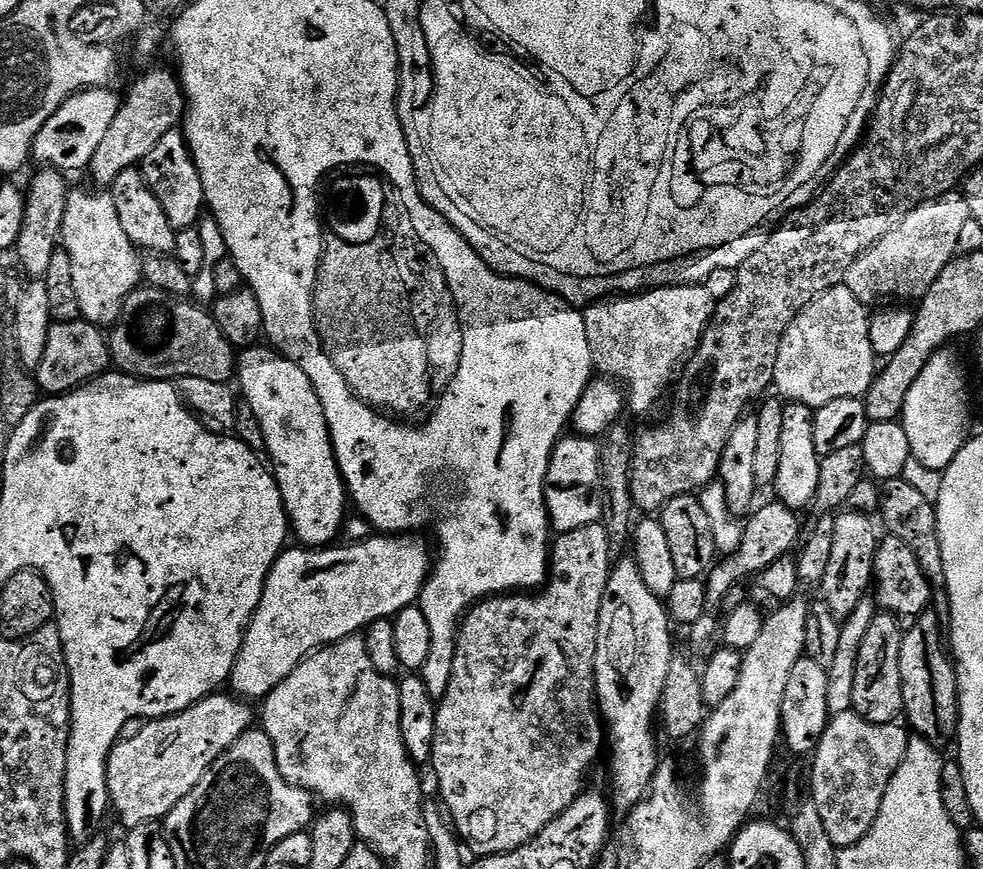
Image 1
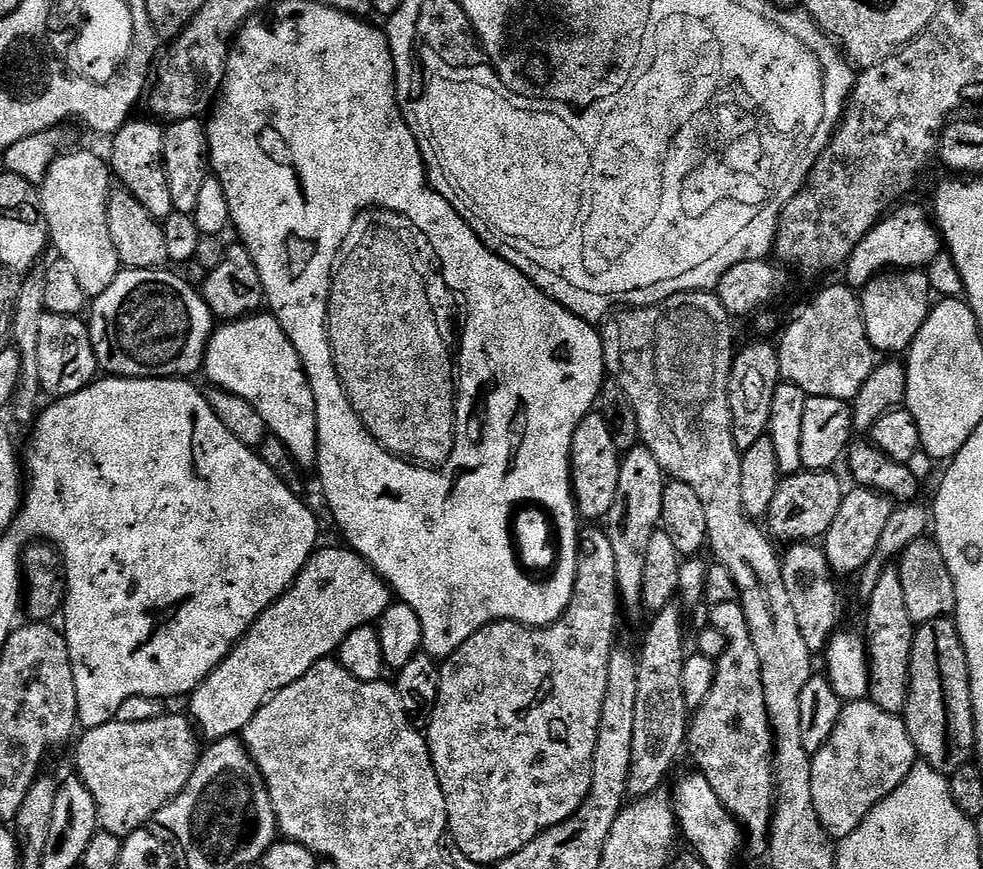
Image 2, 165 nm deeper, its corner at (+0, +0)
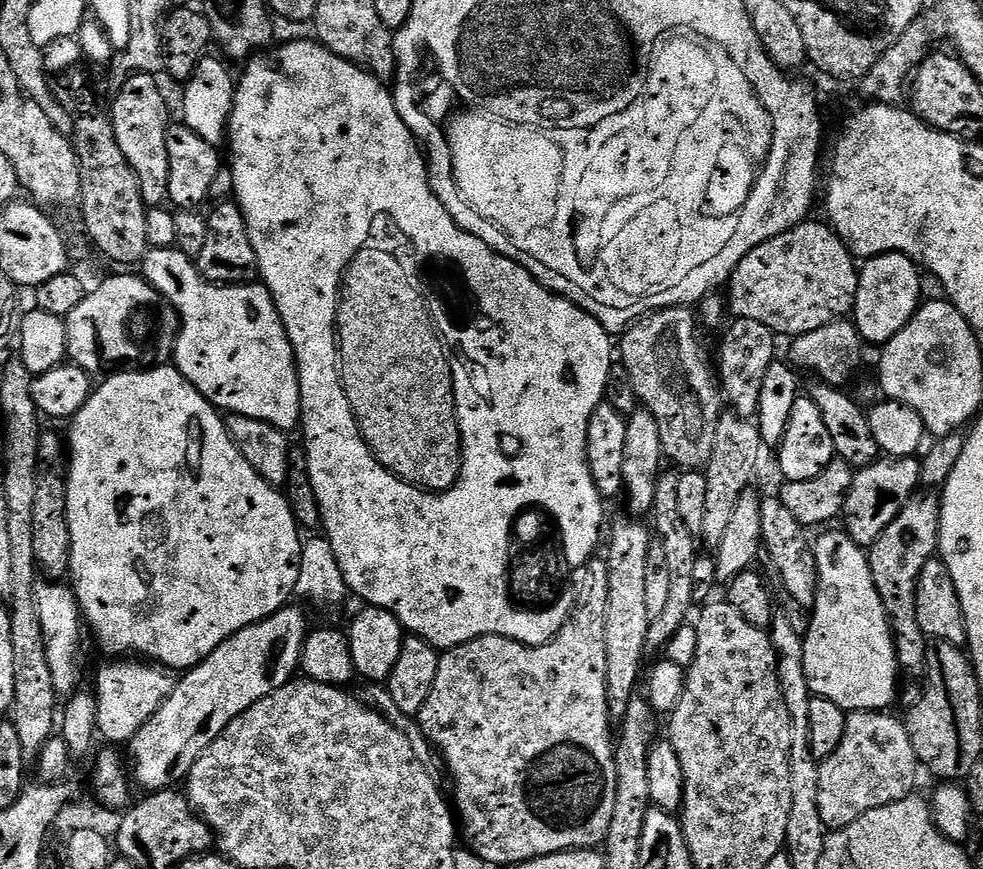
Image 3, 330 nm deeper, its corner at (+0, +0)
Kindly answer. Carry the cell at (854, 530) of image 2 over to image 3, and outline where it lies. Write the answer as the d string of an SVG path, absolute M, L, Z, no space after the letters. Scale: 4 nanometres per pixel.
M913 455L896 459L881 458L855 473L842 513L842 520L846 522L844 530L855 544L863 548L871 547L909 500L917 495L921 487L920 467L921 461Z

